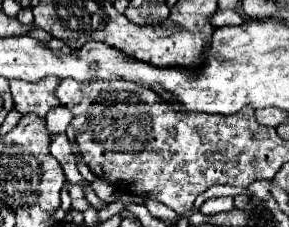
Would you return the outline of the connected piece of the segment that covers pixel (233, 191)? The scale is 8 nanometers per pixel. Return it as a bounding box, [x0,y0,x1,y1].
[199,186,252,204]

